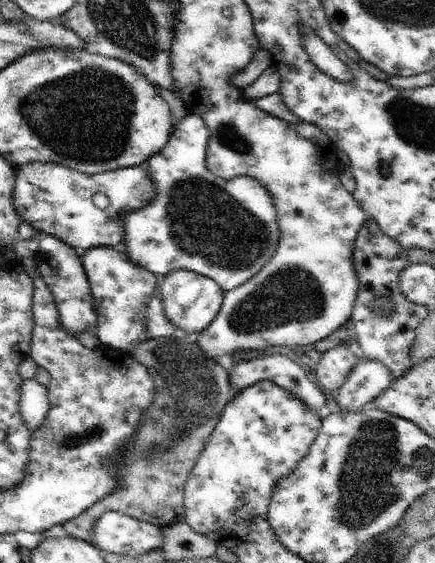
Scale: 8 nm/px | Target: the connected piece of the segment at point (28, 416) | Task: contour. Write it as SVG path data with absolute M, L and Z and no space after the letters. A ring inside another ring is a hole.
M36 378L24 381L20 392L20 413L31 432L36 431L50 409L48 388Z

